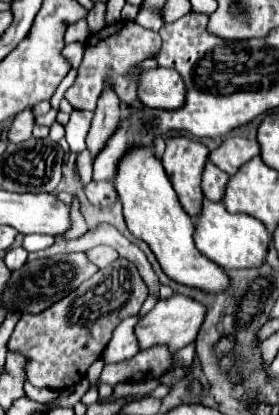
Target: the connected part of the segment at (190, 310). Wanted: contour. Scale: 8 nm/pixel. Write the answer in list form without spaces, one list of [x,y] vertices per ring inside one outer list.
[[[171,295],[169,299],[159,299],[157,305],[135,327],[139,347],[149,349],[153,345],[169,345],[169,349],[173,349],[173,351],[187,347],[189,343],[195,341],[195,337],[203,325],[205,313],[207,313],[207,309],[203,303],[189,299],[185,295]]]

